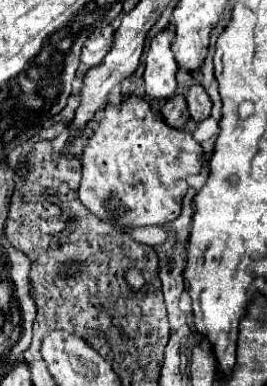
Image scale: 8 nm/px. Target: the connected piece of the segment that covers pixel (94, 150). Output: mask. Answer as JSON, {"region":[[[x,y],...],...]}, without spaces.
{"region":[[[125,95],[121,103],[107,103],[103,113],[101,113],[101,119],[99,119],[99,129],[95,131],[95,135],[89,139],[85,151],[83,151],[83,179],[81,179],[81,187],[79,187],[79,197],[83,201],[85,207],[89,207],[89,211],[93,211],[101,221],[105,223],[111,223],[111,226],[126,227],[126,226],[146,226],[146,225],[161,225],[161,223],[167,223],[167,221],[173,221],[175,217],[179,217],[181,213],[181,199],[183,195],[187,193],[187,183],[185,183],[185,177],[189,175],[197,175],[197,171],[201,171],[201,159],[199,155],[203,153],[201,145],[191,137],[191,133],[187,131],[181,131],[181,129],[175,129],[175,127],[169,127],[163,119],[163,115],[159,111],[155,111],[151,107],[149,101],[145,101],[143,97],[135,97],[135,95]]]}

